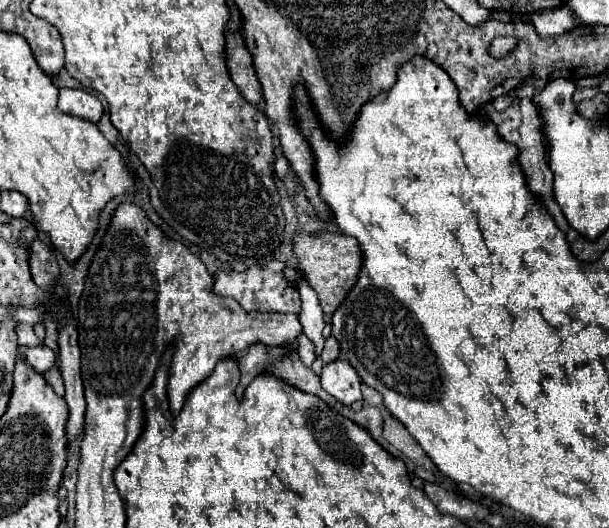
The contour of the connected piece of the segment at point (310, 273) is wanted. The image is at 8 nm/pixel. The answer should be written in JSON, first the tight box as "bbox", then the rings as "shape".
{"bbox":[295,233,363,315],"shape":[[[297,233],[295,237],[295,253],[301,261],[301,273],[309,281],[309,285],[317,291],[323,313],[331,315],[345,299],[347,291],[357,283],[357,275],[363,265],[363,253],[359,243],[343,233],[319,233],[319,235],[309,235],[309,233]]]}

